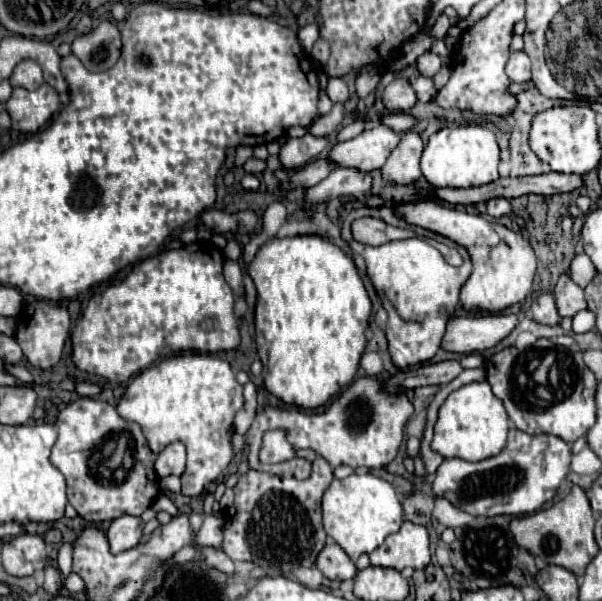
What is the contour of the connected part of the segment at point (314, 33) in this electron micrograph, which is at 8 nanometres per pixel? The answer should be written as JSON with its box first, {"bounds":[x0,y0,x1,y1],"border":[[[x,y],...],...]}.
{"bounds":[297,23,319,53],"border":[[[313,23],[313,25],[305,25],[305,27],[299,29],[299,35],[297,35],[297,37],[299,37],[303,49],[309,53],[311,47],[313,47],[313,43],[319,39],[319,29],[317,29],[315,23]]]}

